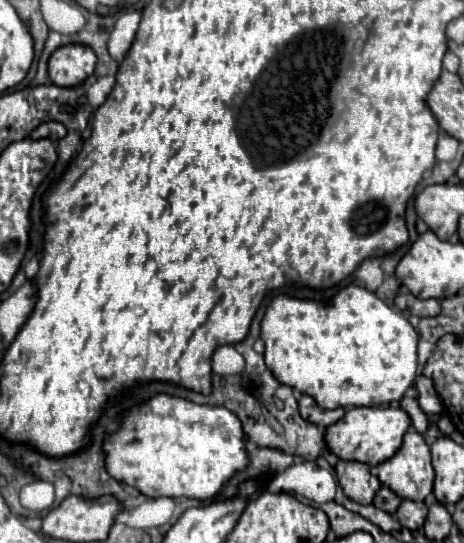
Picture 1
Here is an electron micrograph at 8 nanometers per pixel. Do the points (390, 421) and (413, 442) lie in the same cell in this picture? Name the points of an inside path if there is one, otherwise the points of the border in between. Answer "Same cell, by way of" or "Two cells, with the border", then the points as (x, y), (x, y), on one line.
Two cells, with the border (371, 468), (394, 456), (403, 445), (403, 438), (408, 429), (412, 428)

